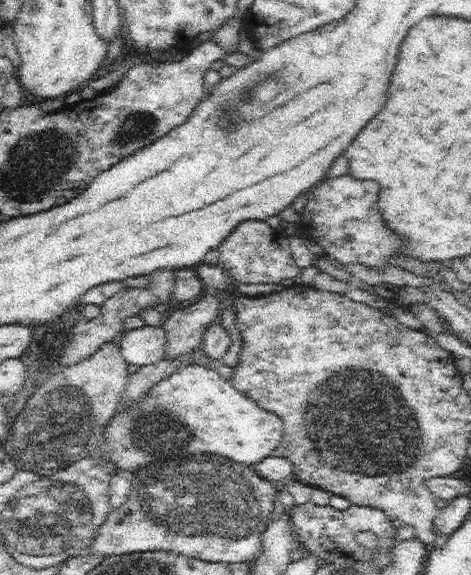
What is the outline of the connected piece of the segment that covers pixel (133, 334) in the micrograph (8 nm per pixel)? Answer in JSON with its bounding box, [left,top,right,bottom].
[120,325,166,364]

